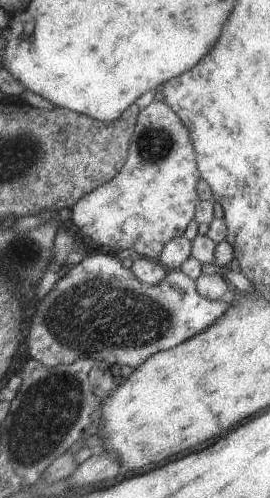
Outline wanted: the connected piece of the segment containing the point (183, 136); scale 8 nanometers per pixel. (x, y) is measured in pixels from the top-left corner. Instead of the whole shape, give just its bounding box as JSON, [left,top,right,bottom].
[70,100,201,260]

